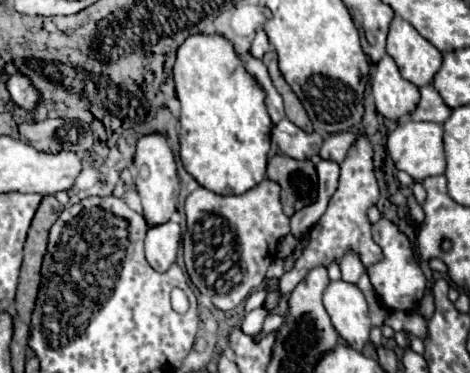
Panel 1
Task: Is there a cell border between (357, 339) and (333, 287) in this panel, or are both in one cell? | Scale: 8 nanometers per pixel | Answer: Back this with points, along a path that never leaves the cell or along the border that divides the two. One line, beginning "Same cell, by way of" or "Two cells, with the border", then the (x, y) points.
Same cell, by way of (342, 308)

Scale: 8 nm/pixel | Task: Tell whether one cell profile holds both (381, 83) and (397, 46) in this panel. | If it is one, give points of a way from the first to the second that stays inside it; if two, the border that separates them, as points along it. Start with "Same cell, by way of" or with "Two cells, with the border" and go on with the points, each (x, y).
Two cells, with the border (386, 52), (396, 61), (402, 78), (412, 82), (412, 84), (415, 84), (420, 89)

